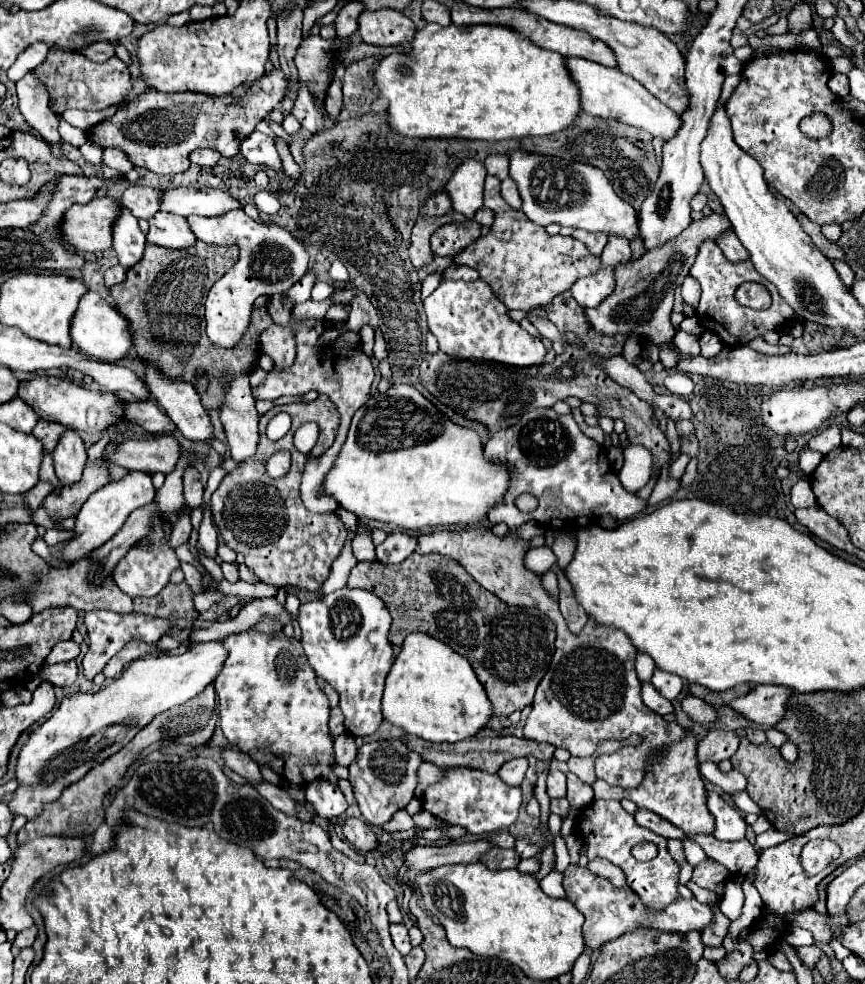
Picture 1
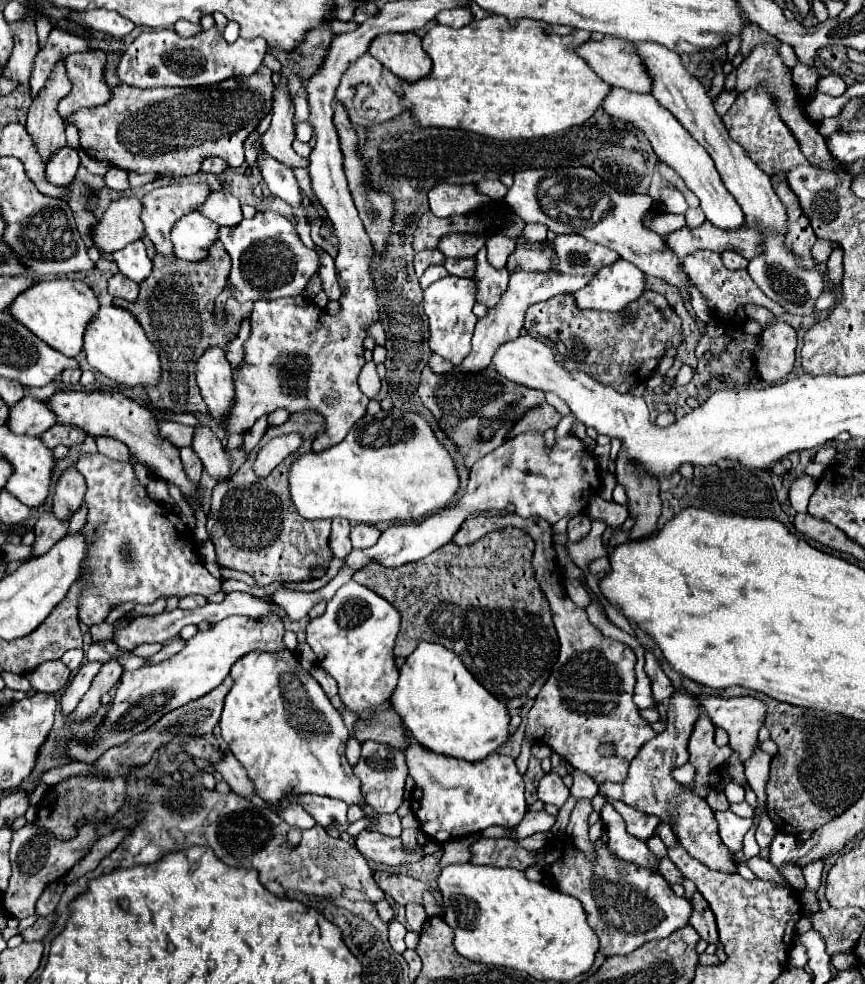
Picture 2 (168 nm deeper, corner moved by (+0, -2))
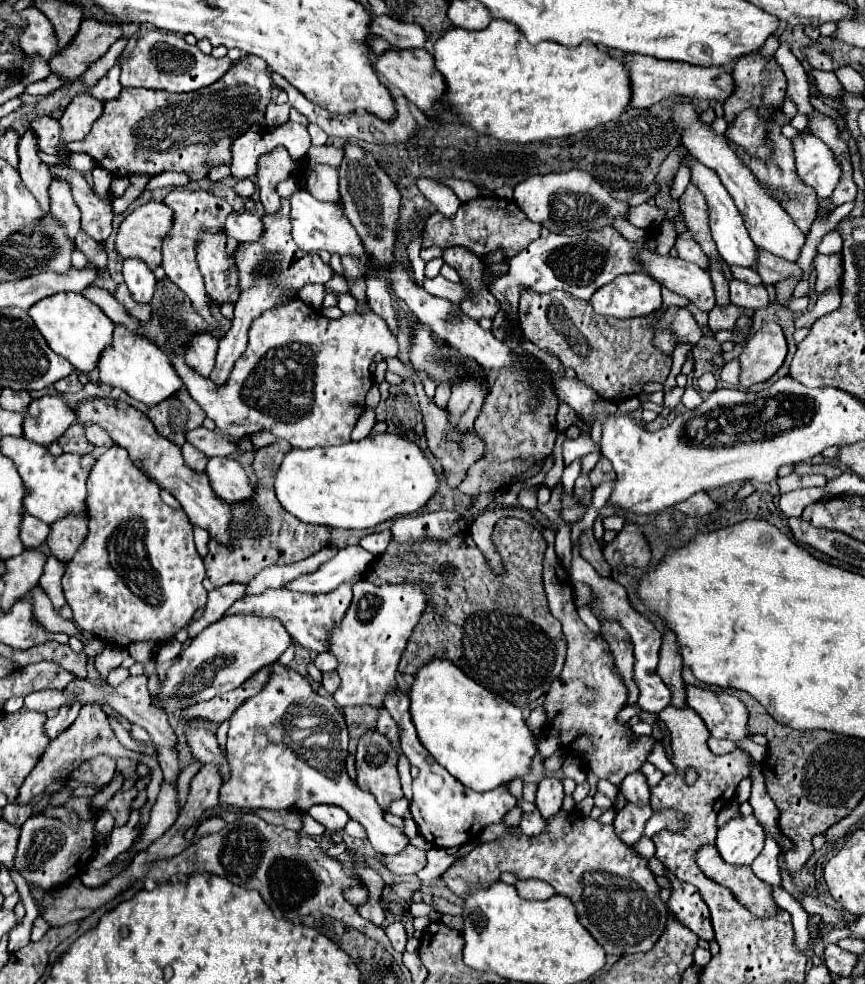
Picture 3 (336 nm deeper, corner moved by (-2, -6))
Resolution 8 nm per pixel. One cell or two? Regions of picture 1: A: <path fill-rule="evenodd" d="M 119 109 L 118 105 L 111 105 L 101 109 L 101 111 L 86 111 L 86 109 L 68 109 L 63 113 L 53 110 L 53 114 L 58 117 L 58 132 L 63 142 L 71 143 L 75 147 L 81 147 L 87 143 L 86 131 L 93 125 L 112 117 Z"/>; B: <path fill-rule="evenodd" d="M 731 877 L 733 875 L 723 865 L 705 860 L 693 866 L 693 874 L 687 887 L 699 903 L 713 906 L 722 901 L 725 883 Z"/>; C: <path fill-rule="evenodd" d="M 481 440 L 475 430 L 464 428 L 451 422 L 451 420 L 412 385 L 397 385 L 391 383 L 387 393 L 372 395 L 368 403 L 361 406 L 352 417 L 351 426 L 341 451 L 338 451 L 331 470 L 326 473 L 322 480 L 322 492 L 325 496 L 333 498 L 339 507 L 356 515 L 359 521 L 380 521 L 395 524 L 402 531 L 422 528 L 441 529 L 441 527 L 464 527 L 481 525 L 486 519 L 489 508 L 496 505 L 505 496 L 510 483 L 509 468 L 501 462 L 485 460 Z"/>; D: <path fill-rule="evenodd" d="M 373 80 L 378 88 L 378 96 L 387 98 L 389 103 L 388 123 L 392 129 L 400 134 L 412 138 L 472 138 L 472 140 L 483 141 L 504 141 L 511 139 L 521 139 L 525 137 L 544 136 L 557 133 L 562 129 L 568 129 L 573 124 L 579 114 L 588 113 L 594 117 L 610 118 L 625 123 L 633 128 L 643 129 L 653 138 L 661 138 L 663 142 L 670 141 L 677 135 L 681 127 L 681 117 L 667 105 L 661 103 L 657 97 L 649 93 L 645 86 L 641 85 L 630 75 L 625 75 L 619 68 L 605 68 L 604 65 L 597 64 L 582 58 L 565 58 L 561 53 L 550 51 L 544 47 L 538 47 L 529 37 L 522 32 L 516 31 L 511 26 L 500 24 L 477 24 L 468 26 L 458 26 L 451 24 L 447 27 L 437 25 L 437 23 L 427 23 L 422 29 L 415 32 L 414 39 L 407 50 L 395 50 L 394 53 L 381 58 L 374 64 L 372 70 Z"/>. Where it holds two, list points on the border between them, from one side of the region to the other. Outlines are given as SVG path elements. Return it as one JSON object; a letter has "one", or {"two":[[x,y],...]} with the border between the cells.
{"A":{"two":[[61,113],[60,115],[69,124],[85,132]]},"B":{"two":[[690,880],[706,889],[721,898]]},"C":"one","D":{"two":[[567,58],[566,64],[570,77],[578,87],[579,105],[582,111]]}}

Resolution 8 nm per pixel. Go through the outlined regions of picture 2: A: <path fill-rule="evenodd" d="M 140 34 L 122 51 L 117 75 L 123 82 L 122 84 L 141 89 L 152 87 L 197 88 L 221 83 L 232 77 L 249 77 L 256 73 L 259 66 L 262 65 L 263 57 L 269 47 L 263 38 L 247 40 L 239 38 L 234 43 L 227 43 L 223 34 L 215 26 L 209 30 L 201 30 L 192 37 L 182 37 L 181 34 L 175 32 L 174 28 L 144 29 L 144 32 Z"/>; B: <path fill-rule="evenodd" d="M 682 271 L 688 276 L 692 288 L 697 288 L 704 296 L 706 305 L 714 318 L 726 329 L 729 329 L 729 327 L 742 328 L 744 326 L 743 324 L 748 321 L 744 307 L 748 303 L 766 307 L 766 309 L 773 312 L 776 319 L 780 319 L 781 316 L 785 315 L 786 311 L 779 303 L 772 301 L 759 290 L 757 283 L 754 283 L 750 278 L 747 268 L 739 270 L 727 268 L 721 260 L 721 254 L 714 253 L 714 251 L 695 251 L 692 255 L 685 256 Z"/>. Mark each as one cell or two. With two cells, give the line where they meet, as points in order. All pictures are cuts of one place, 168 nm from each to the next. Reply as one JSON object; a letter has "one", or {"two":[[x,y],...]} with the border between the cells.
{"A":"one","B":"one"}

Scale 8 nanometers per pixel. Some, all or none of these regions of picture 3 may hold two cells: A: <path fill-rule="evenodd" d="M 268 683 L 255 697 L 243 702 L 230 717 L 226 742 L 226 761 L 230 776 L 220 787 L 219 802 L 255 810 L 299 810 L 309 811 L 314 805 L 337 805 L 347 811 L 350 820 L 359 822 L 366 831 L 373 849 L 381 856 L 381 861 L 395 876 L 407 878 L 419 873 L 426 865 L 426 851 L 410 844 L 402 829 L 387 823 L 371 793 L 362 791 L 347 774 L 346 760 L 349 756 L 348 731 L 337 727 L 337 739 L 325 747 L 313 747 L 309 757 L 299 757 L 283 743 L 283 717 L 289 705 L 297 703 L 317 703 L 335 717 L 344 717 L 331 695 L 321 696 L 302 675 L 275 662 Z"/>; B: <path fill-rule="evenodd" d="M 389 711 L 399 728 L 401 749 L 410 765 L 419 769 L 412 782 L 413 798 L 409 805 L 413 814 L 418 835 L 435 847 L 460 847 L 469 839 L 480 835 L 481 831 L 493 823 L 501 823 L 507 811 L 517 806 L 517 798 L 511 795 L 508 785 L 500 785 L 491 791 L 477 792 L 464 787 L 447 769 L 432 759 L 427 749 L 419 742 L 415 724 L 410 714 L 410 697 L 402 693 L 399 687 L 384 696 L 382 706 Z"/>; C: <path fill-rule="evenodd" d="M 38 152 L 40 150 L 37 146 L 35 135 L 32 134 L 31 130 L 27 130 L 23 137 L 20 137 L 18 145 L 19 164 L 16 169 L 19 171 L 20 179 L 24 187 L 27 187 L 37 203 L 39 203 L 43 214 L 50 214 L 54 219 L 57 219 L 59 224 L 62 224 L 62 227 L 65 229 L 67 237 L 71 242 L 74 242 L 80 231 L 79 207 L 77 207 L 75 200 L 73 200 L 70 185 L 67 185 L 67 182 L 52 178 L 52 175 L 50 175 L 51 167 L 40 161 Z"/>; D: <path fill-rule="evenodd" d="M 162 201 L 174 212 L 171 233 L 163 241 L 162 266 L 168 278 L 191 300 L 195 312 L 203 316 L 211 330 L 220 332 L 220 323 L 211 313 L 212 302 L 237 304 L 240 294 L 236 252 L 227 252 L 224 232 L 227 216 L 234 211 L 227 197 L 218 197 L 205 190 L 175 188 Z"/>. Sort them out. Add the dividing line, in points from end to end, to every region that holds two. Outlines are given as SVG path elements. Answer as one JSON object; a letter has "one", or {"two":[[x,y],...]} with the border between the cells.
{"A":{"two":[[409,844],[396,854],[383,855],[381,857]]},"B":"one","C":{"two":[[53,179],[48,187],[50,213]]},"D":{"two":[[223,232],[206,232],[195,248],[195,259],[203,279],[206,295],[212,301]]}}

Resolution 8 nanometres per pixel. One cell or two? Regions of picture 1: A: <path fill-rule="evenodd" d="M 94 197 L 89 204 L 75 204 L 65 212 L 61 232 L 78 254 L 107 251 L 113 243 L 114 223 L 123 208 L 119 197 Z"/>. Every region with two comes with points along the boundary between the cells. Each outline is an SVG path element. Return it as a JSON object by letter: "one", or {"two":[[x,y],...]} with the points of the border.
{"A":"one"}

